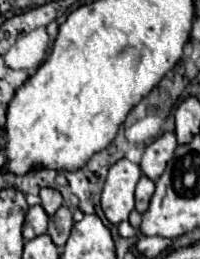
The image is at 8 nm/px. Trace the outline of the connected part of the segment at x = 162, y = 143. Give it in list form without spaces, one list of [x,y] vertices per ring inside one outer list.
[[[163,133],[159,139],[155,139],[151,145],[147,145],[143,159],[139,163],[143,175],[149,177],[151,181],[159,179],[161,173],[165,171],[169,159],[173,157],[175,149],[177,149],[175,133]]]

